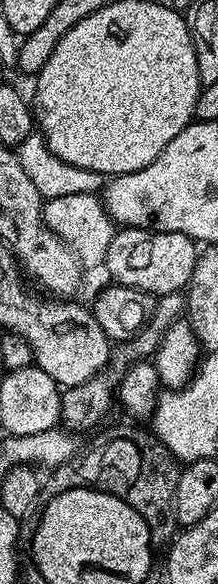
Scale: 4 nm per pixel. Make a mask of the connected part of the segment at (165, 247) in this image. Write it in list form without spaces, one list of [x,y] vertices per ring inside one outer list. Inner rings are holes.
[[[122,227],[115,230],[108,246],[104,271],[120,287],[146,291],[155,297],[182,291],[196,269],[199,248],[195,240],[175,231],[147,231],[144,227]]]

